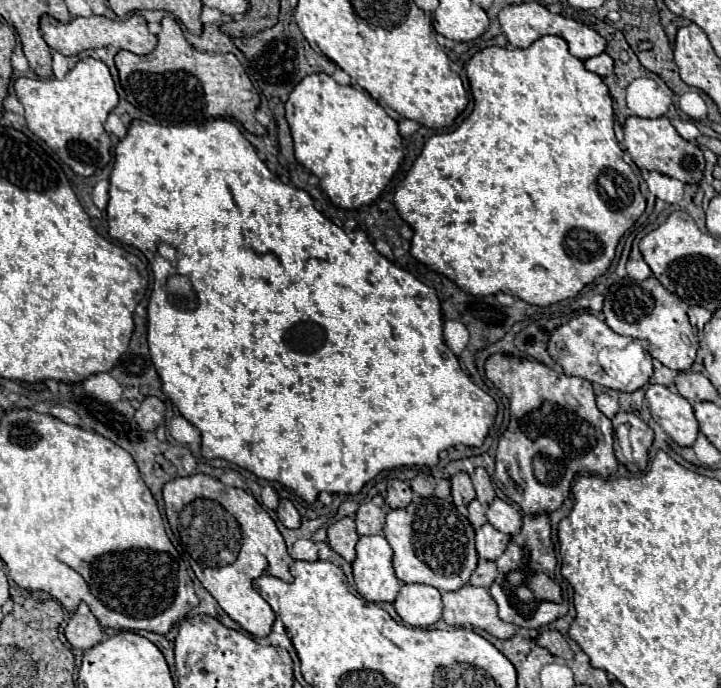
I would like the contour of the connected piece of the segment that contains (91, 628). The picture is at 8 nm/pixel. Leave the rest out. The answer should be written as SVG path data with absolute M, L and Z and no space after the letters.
M80 603L80 607L76 609L76 613L72 613L64 635L68 639L68 643L76 649L90 649L92 645L102 641L102 627L98 623L98 619L90 613L86 603Z

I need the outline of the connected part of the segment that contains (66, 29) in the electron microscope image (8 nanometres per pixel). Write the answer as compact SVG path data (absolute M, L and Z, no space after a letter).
M42 15L40 17L40 31L42 31L44 41L62 55L78 55L82 51L96 49L96 47L108 47L108 45L132 51L136 55L148 55L158 43L156 35L152 35L148 31L146 21L140 15L130 15L126 21L112 21L108 17L90 15L90 17L76 17L68 23L60 23L50 15Z

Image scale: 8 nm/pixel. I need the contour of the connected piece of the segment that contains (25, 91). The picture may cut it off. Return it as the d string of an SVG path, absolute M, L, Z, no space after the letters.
M82 57L64 79L26 79L14 83L24 105L28 129L38 135L78 175L90 177L110 161L110 135L104 131L108 113L118 105L118 93L108 67L94 57Z

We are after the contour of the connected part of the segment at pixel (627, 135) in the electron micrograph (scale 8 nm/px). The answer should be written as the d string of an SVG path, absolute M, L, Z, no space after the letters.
M636 115L628 117L624 123L624 147L640 169L658 171L682 183L698 183L702 179L704 173L702 151L698 149L698 145L678 137L676 129L666 117L658 117L658 119L642 119Z

